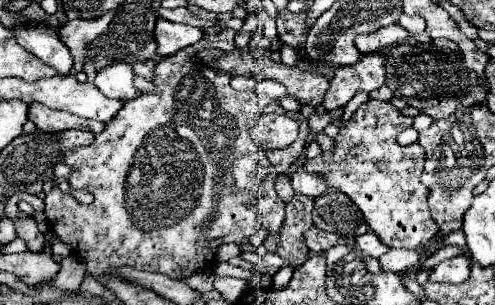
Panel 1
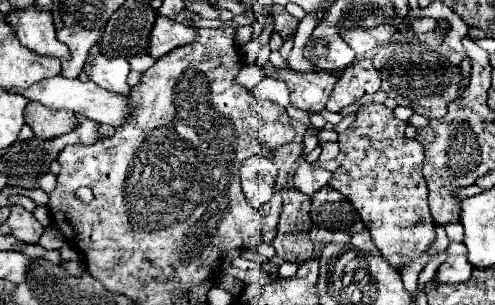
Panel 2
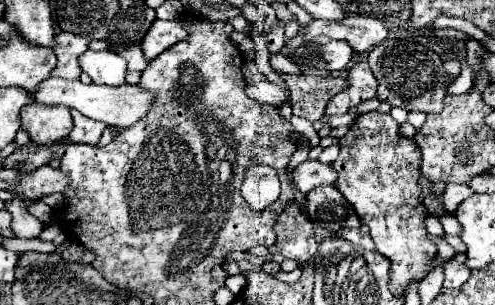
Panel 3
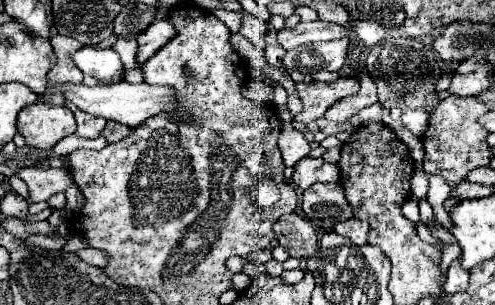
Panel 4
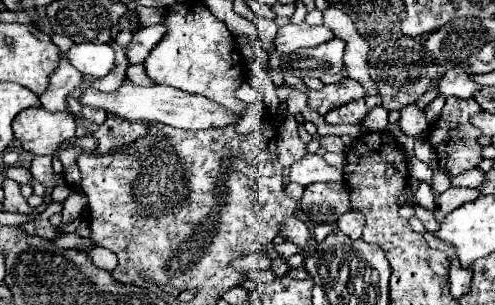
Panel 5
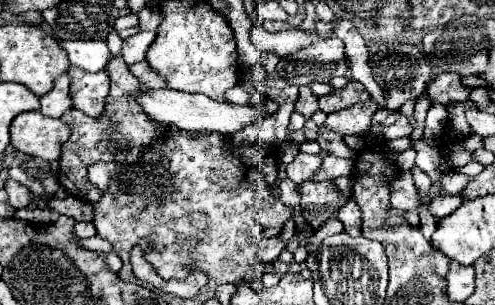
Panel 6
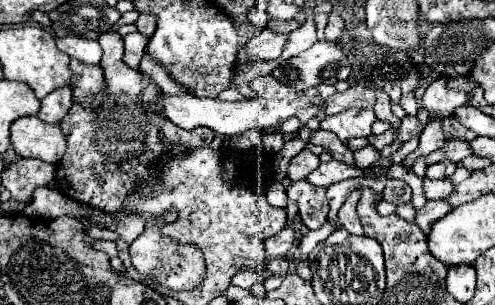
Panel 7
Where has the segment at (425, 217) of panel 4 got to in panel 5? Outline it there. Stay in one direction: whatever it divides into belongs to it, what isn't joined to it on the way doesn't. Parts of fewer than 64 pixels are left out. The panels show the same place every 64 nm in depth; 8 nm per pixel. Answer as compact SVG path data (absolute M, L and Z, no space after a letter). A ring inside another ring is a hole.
M420 182L420 188L418 188L418 192L416 192L414 196L416 196L416 202L418 202L424 210L434 210L434 198L432 198L430 186L428 186L426 182Z

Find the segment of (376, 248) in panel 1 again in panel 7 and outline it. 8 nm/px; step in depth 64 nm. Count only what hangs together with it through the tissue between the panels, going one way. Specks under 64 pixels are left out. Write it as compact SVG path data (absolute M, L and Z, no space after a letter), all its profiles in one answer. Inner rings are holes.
M354 190L346 202L342 204L338 216L340 216L340 222L342 226L350 232L350 234L362 234L362 226L360 226L360 220L358 220L358 212L356 212L356 204L360 200L360 190Z

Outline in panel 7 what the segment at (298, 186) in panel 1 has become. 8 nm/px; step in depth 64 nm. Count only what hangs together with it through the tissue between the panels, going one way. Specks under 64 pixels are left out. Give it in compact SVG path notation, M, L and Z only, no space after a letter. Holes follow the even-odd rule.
M302 150L300 154L296 154L292 160L290 160L290 166L288 166L288 178L292 182L296 180L304 180L312 170L316 170L320 164L320 158L308 150Z

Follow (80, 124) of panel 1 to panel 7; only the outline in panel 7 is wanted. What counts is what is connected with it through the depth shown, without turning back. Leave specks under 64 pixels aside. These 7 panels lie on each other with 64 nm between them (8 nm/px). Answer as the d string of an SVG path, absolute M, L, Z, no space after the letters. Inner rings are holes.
M24 116L12 122L10 140L18 156L38 158L56 164L66 150L64 132L58 124L44 124L38 116Z

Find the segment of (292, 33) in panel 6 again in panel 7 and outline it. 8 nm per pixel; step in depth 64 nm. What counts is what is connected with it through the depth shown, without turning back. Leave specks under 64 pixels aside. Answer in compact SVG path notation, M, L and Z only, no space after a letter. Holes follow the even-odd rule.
M262 28L250 42L248 42L248 48L250 48L250 60L252 62L262 62L262 60L276 60L284 46L288 42L288 36L286 34L276 34L268 28Z

